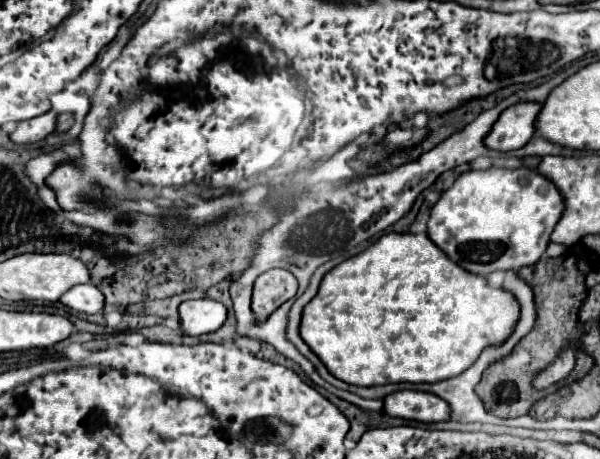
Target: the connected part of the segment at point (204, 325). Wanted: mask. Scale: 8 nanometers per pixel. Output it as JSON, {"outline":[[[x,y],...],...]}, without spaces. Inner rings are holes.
{"outline":[[[185,300],[179,306],[181,326],[189,336],[201,336],[215,332],[227,320],[227,308],[217,300]]]}

